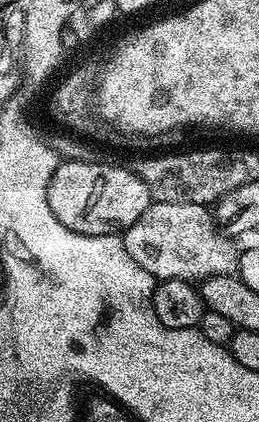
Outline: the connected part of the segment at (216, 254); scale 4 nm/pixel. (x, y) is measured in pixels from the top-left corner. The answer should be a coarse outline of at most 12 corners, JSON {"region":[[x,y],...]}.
{"region":[[153,203],[122,239],[157,281],[236,272],[203,204]]}

